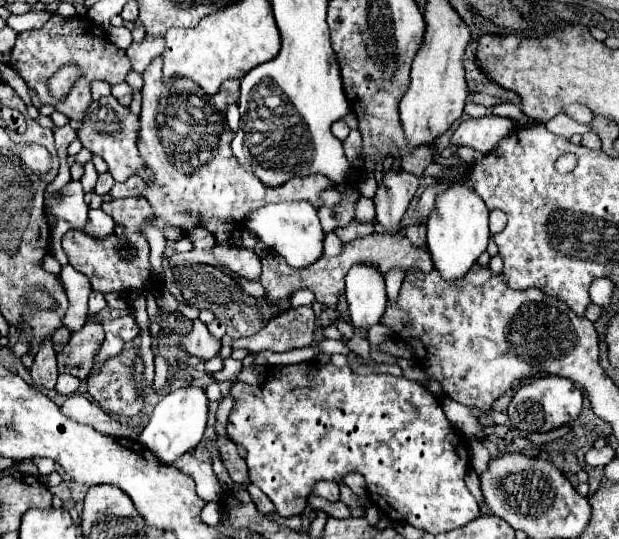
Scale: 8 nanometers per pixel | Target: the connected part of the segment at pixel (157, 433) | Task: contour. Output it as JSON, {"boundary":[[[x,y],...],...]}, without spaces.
{"boundary":[[[189,385],[185,389],[177,389],[169,395],[165,395],[153,415],[151,421],[145,425],[139,441],[151,451],[155,453],[155,457],[163,463],[173,463],[177,461],[183,453],[195,449],[195,445],[201,441],[203,431],[205,431],[205,423],[207,423],[207,397],[205,391],[201,387]]]}

